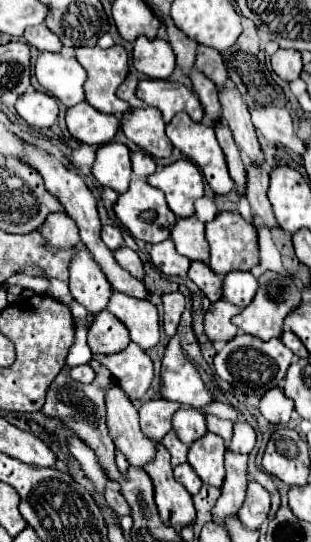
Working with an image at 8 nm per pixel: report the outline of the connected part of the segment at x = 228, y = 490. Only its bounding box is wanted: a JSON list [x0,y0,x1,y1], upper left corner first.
[212,450,248,526]

